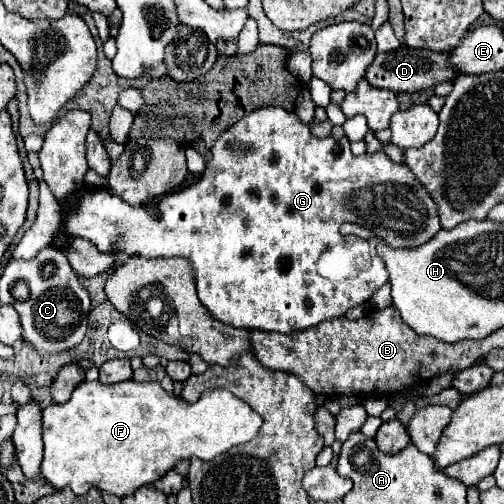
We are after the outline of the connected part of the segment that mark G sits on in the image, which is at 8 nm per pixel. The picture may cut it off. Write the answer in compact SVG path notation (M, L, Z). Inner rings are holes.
M276 106L258 108L252 114L246 114L244 118L240 118L240 122L232 124L210 148L210 158L208 158L208 164L206 164L202 178L196 184L182 188L182 192L176 190L176 192L164 196L156 206L140 206L140 208L132 208L124 200L108 194L108 190L104 190L104 188L96 190L96 192L84 192L78 198L78 202L66 210L64 226L66 226L66 232L70 236L84 238L84 240L92 242L102 252L112 252L112 242L118 242L120 250L128 256L132 256L132 254L140 254L144 258L186 256L194 266L198 298L216 320L232 324L236 328L252 328L252 330L256 328L256 330L280 332L280 334L290 334L292 330L306 330L306 328L316 326L324 320L330 320L334 316L344 316L352 306L366 302L374 294L376 288L386 284L388 282L388 270L386 270L384 260L380 258L380 254L376 250L378 242L386 242L392 248L418 248L420 244L428 242L442 228L440 218L438 218L438 210L436 210L436 202L432 202L432 196L428 194L428 190L424 190L424 186L412 174L412 170L408 170L408 166L392 162L382 150L376 154L362 154L356 158L354 154L350 154L350 140L346 136L340 140L334 140L332 136L314 138L310 134L308 126L302 124L294 112L286 112L284 108L276 108ZM344 222L358 224L358 226L370 230L372 236L368 240L358 238L358 236L348 240L340 234L340 226Z

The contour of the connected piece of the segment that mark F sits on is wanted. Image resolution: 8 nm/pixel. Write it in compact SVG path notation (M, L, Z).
M126 380L126 382L116 382L116 384L102 384L102 382L80 382L80 386L76 386L72 398L64 404L56 404L52 402L50 406L44 408L42 412L42 418L44 418L44 460L42 460L42 476L56 488L56 490L62 490L62 488L72 488L74 494L86 494L90 488L98 488L100 492L110 492L110 494L116 494L120 498L128 496L128 494L134 494L140 486L148 486L148 484L154 484L160 476L164 476L168 470L172 470L176 466L178 460L188 460L192 456L198 456L202 460L212 460L216 454L222 454L226 450L230 450L232 446L236 444L244 444L248 440L252 440L260 426L262 426L262 418L246 404L242 402L240 398L236 398L230 390L226 388L214 388L214 390L206 390L196 402L188 404L184 402L182 398L174 396L174 394L168 394L158 382L136 382L136 380Z

